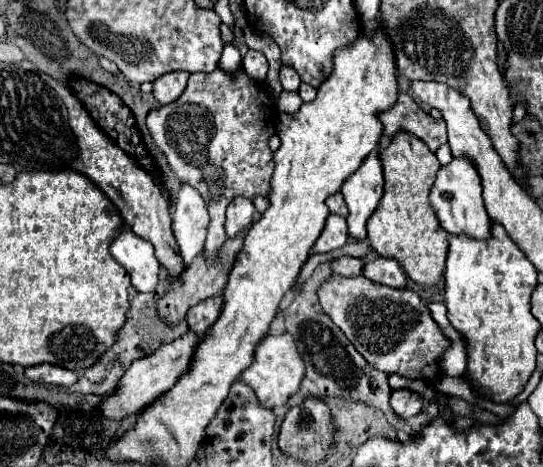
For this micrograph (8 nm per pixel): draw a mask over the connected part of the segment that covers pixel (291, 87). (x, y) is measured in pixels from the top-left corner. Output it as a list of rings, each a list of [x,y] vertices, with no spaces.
[[[282,67],[280,69],[280,83],[286,91],[298,91],[300,85],[300,75],[292,67]]]

